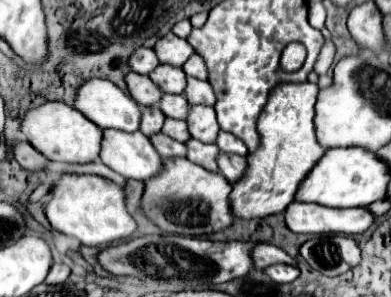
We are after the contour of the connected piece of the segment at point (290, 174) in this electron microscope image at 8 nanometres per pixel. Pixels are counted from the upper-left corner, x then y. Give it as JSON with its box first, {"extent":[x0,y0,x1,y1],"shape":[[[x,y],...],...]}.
{"extent":[232,81,324,219],"shape":[[[308,81],[282,83],[272,91],[268,105],[258,119],[260,147],[252,155],[248,155],[246,175],[232,185],[232,211],[236,217],[252,219],[284,213],[288,205],[296,201],[300,183],[324,155],[324,147],[320,147],[314,135],[316,95],[318,85]]]}

